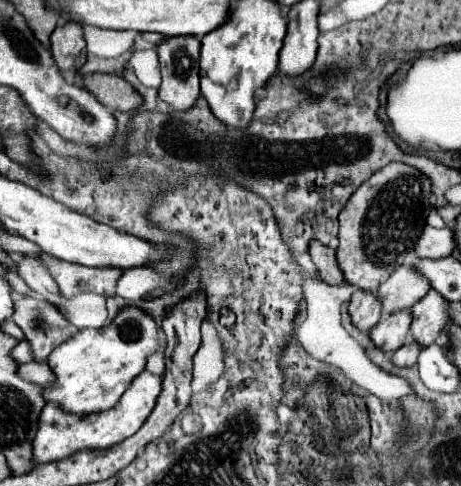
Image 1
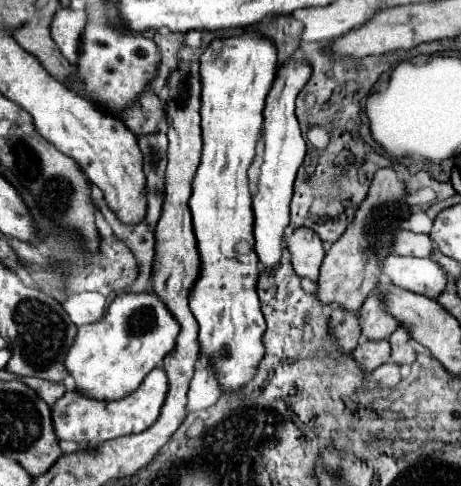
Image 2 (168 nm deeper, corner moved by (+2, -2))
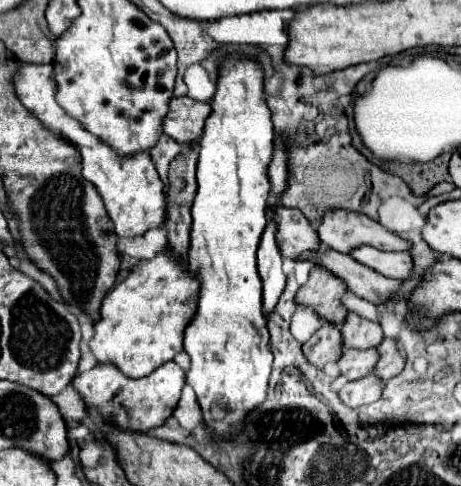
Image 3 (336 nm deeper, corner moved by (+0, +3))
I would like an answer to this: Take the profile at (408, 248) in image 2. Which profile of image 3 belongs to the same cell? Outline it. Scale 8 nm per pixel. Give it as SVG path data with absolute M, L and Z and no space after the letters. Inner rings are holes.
M344 209L328 211L318 227L318 235L322 243L346 255L358 249L358 245L370 245L382 251L410 251L410 241L386 231L366 215Z

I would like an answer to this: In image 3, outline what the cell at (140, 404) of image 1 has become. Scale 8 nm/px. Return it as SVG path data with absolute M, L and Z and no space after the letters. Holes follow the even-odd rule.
M170 361L142 379L130 379L124 377L114 365L96 365L94 369L80 373L74 379L74 387L84 397L84 405L90 411L96 411L102 419L110 421L118 429L144 433L162 425L176 409L180 391L184 387L184 371L174 361Z

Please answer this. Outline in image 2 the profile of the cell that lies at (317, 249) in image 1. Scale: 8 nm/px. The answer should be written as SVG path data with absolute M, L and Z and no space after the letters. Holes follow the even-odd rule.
M296 228L288 238L288 252L290 252L290 262L292 268L298 276L306 276L316 282L316 274L320 268L320 262L324 258L322 250L322 240L314 230L308 228Z

